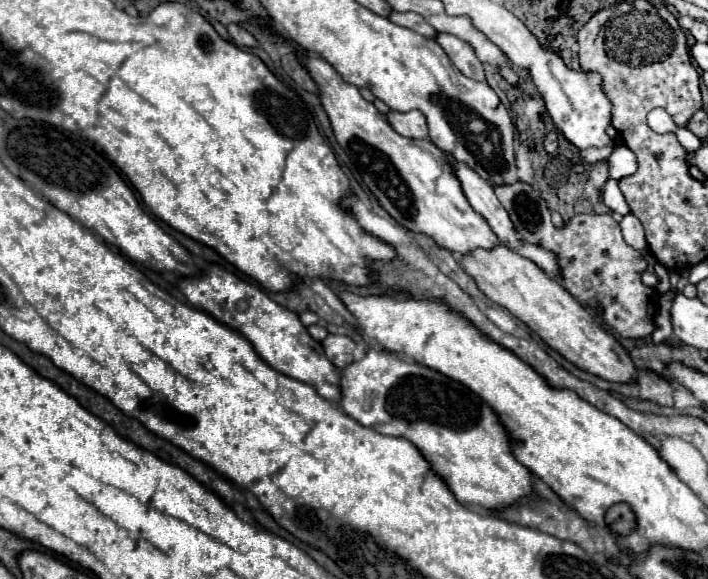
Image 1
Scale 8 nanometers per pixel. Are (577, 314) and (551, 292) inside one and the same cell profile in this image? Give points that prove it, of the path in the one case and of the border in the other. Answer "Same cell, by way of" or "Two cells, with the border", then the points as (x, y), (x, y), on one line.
Same cell, by way of (552, 291)

